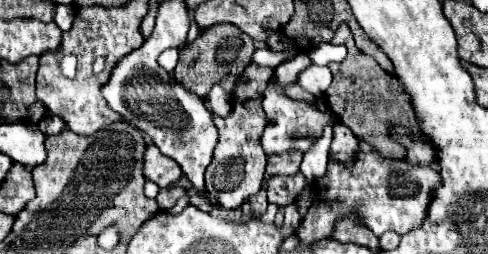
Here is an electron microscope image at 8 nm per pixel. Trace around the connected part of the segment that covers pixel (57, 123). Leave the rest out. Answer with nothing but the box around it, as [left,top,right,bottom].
[38,116,64,136]

